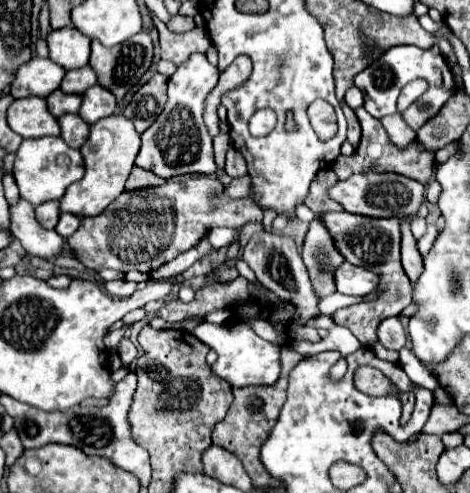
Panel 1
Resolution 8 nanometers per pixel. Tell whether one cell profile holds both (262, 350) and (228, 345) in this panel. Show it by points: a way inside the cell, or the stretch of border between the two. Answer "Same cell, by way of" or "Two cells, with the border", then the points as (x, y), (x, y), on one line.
Same cell, by way of (245, 347)

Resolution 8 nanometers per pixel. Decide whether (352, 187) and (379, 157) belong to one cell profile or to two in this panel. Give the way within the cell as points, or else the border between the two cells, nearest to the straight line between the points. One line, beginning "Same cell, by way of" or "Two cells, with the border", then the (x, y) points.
Two cells, with the border (339, 180), (345, 181), (352, 175), (367, 173), (370, 171), (396, 172), (397, 174), (408, 176), (409, 178), (417, 180), (417, 182), (426, 185)

